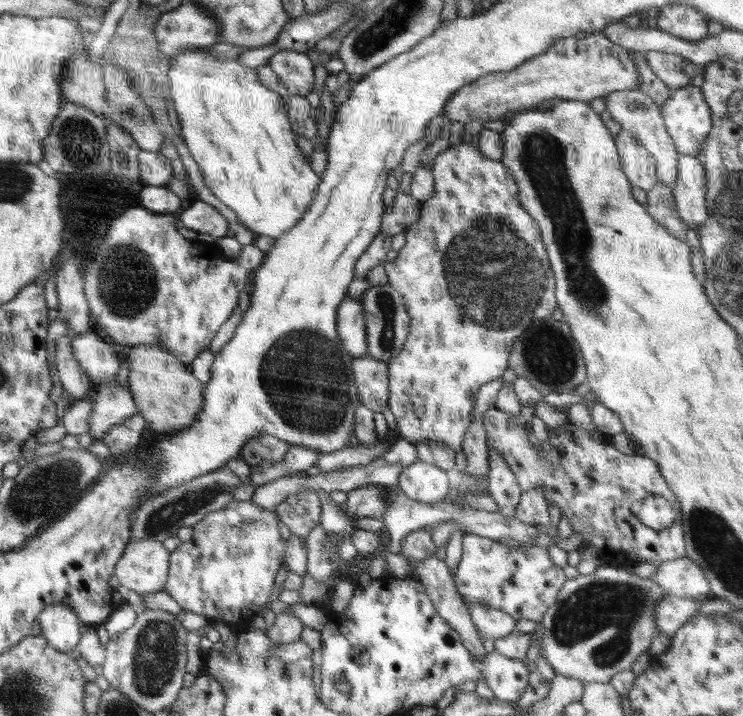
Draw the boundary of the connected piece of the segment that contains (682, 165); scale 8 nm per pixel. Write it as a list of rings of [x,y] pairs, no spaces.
[[[678,154],[676,184],[673,188],[675,207],[682,220],[698,229],[708,220],[703,164],[695,157]]]

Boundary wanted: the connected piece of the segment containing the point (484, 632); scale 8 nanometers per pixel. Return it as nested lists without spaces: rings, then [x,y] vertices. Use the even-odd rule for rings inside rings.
[[[478,603],[466,604],[469,615],[480,635],[499,639],[516,631],[517,621],[506,612],[495,608],[486,608]]]

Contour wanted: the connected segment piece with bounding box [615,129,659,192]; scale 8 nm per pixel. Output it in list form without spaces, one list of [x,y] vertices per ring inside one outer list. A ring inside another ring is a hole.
[[[624,129],[615,136],[615,145],[620,156],[622,172],[632,185],[648,192],[659,180],[657,164],[652,154],[631,132]]]

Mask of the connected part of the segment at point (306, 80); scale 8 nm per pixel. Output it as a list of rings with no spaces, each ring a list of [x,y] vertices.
[[[281,50],[269,58],[268,65],[292,94],[306,97],[312,92],[314,70],[308,53]]]

